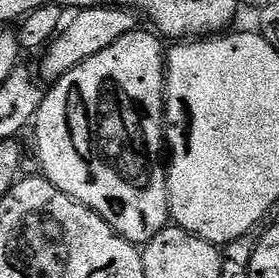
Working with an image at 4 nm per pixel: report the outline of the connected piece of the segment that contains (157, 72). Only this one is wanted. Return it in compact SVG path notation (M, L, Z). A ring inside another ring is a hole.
M139 27L135 32L123 35L123 39L111 43L111 47L107 47L107 51L99 51L99 55L91 55L91 59L87 59L79 67L75 67L70 73L63 75L46 92L43 103L37 109L35 118L35 146L37 145L35 154L38 160L41 161L40 172L52 185L59 187L59 191L75 198L79 203L86 205L87 208L94 209L117 234L138 247L148 245L151 239L155 239L155 235L159 235L159 231L170 228L171 225L169 216L169 174L167 172L167 161L163 156L167 149L165 140L165 63L167 53L164 48L161 50L160 39L162 40L162 38L156 32L154 33L144 33L144 28Z

